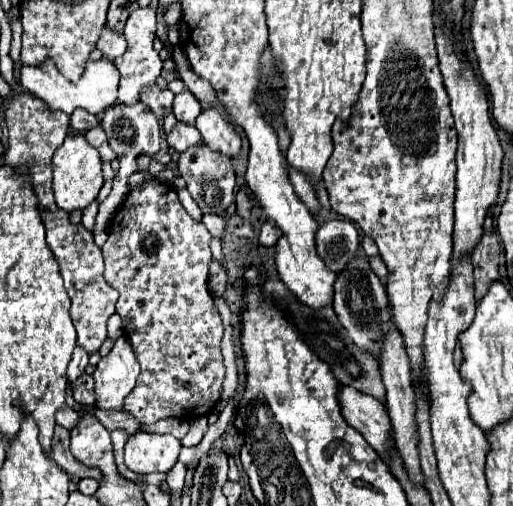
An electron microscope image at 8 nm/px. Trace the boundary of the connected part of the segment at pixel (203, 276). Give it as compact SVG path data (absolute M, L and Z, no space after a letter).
M139 158L139 170L149 178L143 188L129 190L123 208L117 212L109 240L103 244L105 280L119 290L117 314L123 320L127 340L137 356L141 374L137 386L125 398L123 410L135 416L141 424L153 424L161 418L197 418L209 414L221 398L221 386L225 378L225 366L221 360L223 320L209 292L209 240L211 234L203 222L193 220L181 206L177 192L169 184L157 182L147 174L151 158Z

